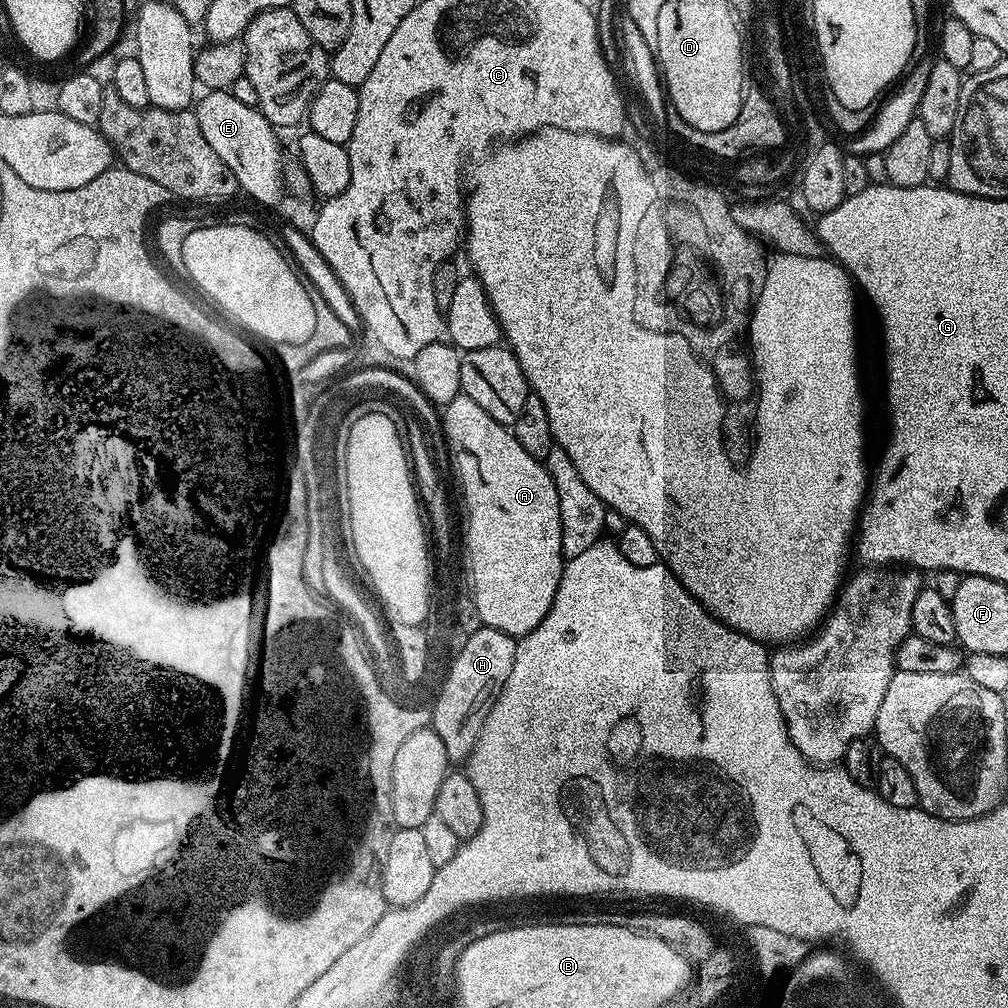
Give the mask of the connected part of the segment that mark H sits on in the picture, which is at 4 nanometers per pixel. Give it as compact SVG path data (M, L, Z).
M482 626L467 639L466 646L459 650L457 656L451 659L442 692L437 694L430 723L432 731L438 734L438 738L442 738L446 746L449 761L467 761L472 747L480 737L480 727L485 717L483 711L472 711L480 707L483 709L504 688L506 678L510 678L510 670L514 666L516 642L517 637Z

